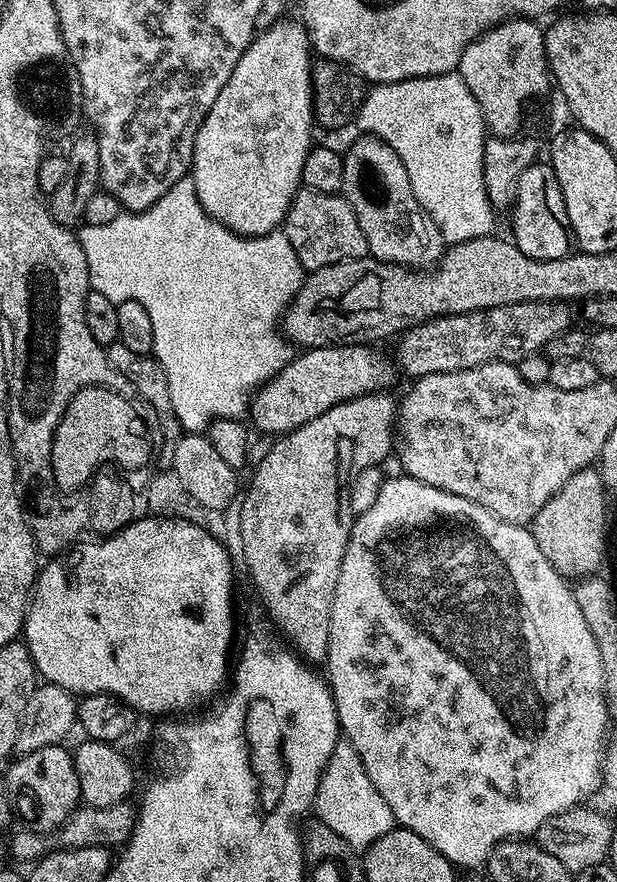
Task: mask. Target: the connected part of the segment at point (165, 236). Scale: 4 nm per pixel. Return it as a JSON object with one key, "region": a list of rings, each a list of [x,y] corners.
{"region":[[[190,178],[179,180],[154,206],[150,206],[141,212],[125,211],[114,222],[106,222],[106,226],[90,226],[84,224],[78,232],[82,254],[86,254],[86,266],[88,267],[88,283],[91,291],[98,294],[106,294],[113,302],[121,304],[127,300],[137,300],[146,306],[150,313],[150,322],[154,322],[154,346],[152,354],[163,368],[166,374],[167,386],[170,388],[171,405],[174,414],[180,422],[181,429],[190,434],[202,434],[216,419],[239,419],[250,408],[251,399],[255,392],[266,381],[271,380],[292,360],[294,355],[293,345],[285,340],[278,325],[282,320],[282,313],[291,304],[292,299],[298,294],[298,290],[304,284],[306,269],[298,262],[298,254],[294,254],[294,246],[284,237],[283,231],[267,232],[265,236],[240,236],[232,232],[226,226],[222,226],[202,206],[198,200],[198,194],[194,188],[194,182]]]}

